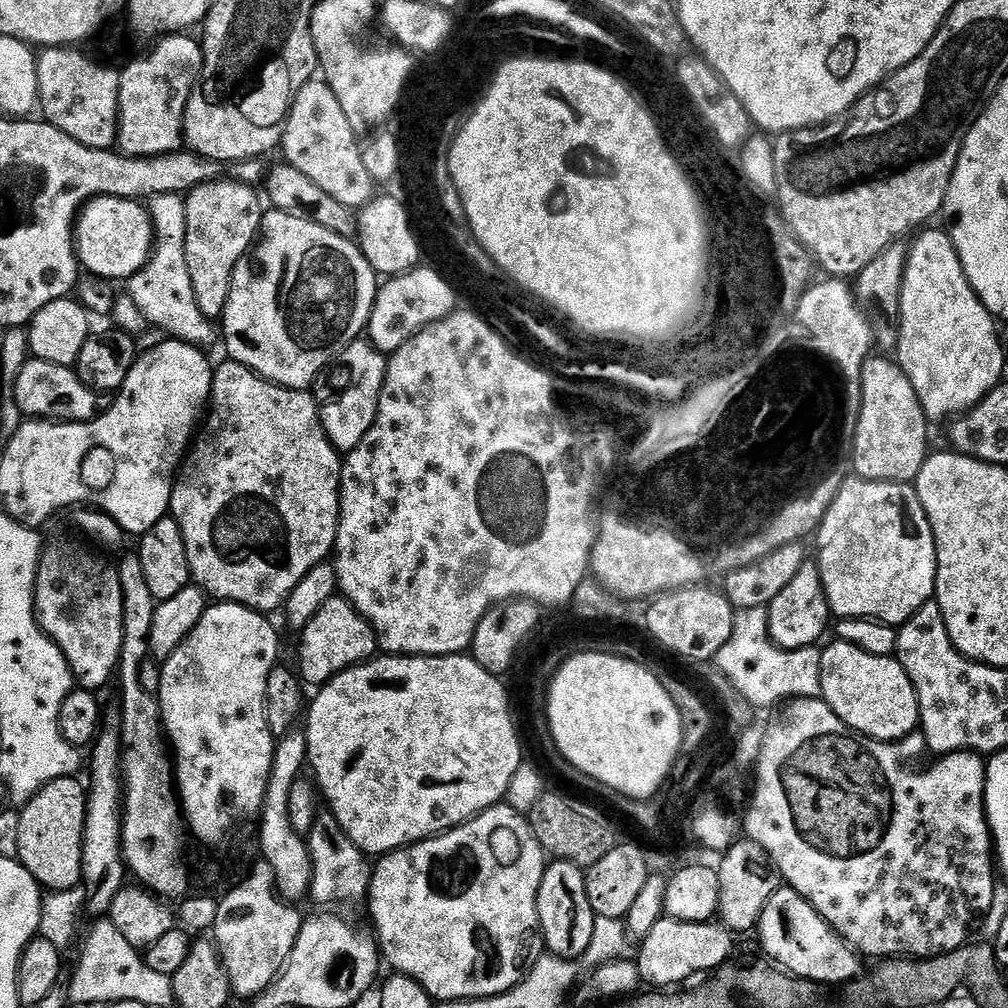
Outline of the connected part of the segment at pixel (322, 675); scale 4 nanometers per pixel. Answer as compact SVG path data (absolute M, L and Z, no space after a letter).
M335 596L322 606L314 618L302 629L300 636L299 675L305 685L323 686L347 668L370 660L378 650L372 626L342 596Z

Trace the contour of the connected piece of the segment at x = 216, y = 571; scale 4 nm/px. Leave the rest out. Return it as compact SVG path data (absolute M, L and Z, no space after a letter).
M237 360L225 361L215 365L206 419L172 485L170 515L182 526L193 585L216 602L279 613L294 586L333 555L340 525L342 456L324 433L311 391L283 388Z

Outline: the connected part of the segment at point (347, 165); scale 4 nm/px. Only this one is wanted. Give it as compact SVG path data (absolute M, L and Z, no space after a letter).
M313 78L297 87L292 108L284 121L283 159L302 170L314 186L322 186L330 198L353 210L363 208L374 196L374 183L363 162L361 145L356 145L356 140L358 134L350 122L346 122L346 113L327 80Z

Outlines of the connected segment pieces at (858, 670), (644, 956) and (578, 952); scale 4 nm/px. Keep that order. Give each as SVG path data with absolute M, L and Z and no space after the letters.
M836 638L820 654L820 696L856 733L871 740L895 742L911 736L920 723L920 703L914 686L892 656L875 656Z
M661 918L646 934L644 940L639 941L640 960L638 967L640 979L645 985L657 984L657 989L668 990L673 986L680 986L683 980L691 978L695 972L719 970L729 963L728 955L732 952L733 933L716 922L695 924L682 922L671 918Z
M552 860L545 867L544 877L536 895L540 930L544 947L551 955L561 956L564 960L578 960L586 954L594 938L596 911L590 906L586 894L585 869L565 860Z

